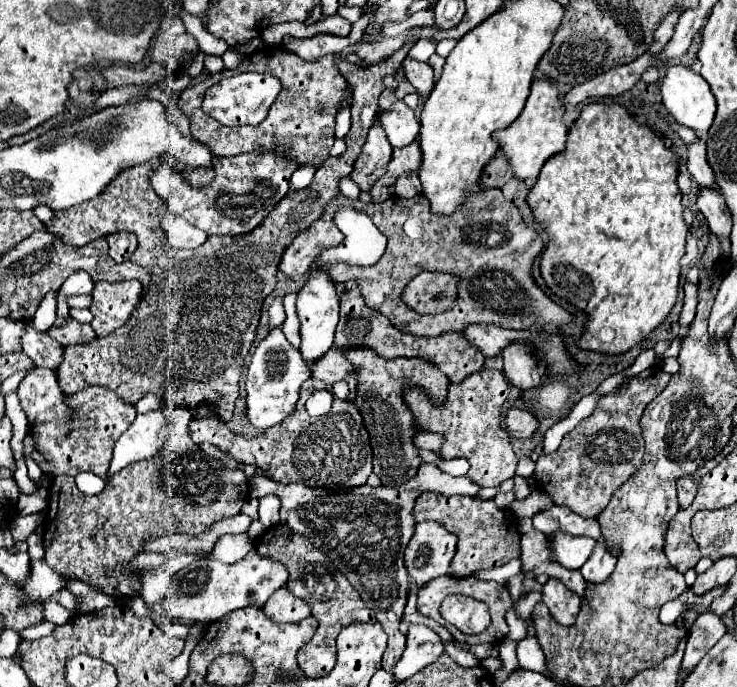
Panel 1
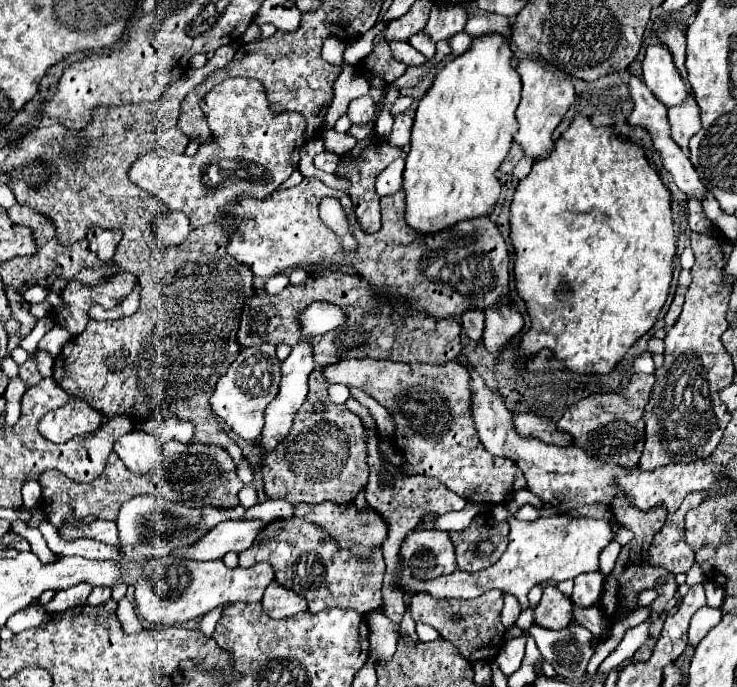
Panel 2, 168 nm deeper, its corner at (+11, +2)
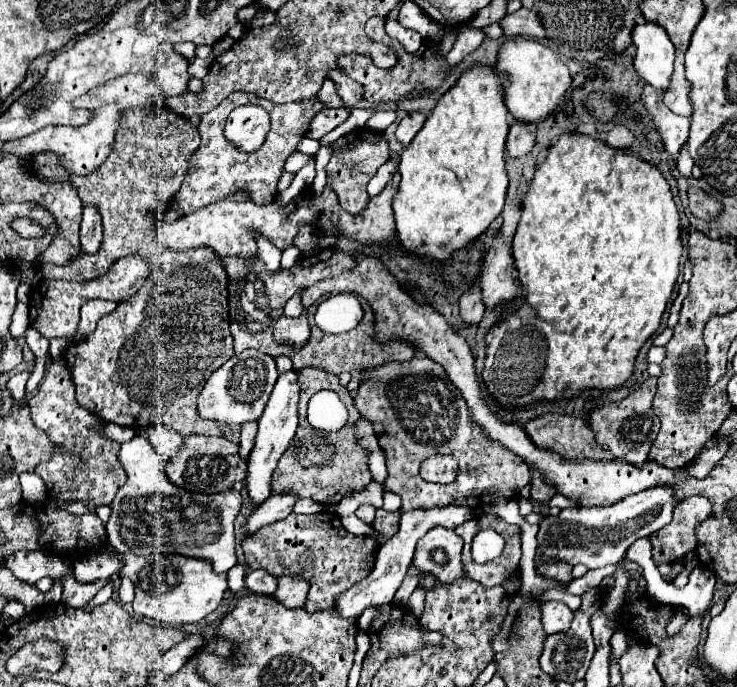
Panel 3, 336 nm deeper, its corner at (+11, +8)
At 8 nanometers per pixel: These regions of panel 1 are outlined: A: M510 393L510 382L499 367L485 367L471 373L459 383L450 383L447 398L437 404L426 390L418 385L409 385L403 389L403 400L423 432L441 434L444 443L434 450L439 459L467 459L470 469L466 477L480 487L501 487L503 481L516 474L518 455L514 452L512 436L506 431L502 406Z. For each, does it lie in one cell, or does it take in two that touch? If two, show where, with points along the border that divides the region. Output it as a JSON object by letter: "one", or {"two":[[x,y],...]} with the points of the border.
{"A":"one"}

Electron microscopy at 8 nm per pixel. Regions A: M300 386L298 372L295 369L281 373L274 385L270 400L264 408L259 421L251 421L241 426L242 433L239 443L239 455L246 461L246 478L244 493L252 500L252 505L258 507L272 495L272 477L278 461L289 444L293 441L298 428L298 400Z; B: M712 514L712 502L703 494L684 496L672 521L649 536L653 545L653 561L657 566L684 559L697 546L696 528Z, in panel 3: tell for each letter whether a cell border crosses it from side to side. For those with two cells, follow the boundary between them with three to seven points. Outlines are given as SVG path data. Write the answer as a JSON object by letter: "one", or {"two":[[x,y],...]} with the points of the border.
{"A":{"two":[[258,421],[254,444],[245,460]]},"B":"one"}

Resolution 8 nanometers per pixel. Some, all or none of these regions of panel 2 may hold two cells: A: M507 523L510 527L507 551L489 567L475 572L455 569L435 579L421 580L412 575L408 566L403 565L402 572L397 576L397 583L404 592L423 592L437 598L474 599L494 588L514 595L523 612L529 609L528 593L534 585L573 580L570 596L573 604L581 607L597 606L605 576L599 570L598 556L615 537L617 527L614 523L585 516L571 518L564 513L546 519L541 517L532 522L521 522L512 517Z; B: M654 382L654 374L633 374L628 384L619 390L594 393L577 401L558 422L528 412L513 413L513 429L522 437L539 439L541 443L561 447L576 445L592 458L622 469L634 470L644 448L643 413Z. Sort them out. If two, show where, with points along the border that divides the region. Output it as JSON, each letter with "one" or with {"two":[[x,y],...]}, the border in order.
{"A":{"two":[[598,570],[580,572],[572,579]]},"B":{"two":[[555,422],[555,427],[567,433],[573,443]]}}

